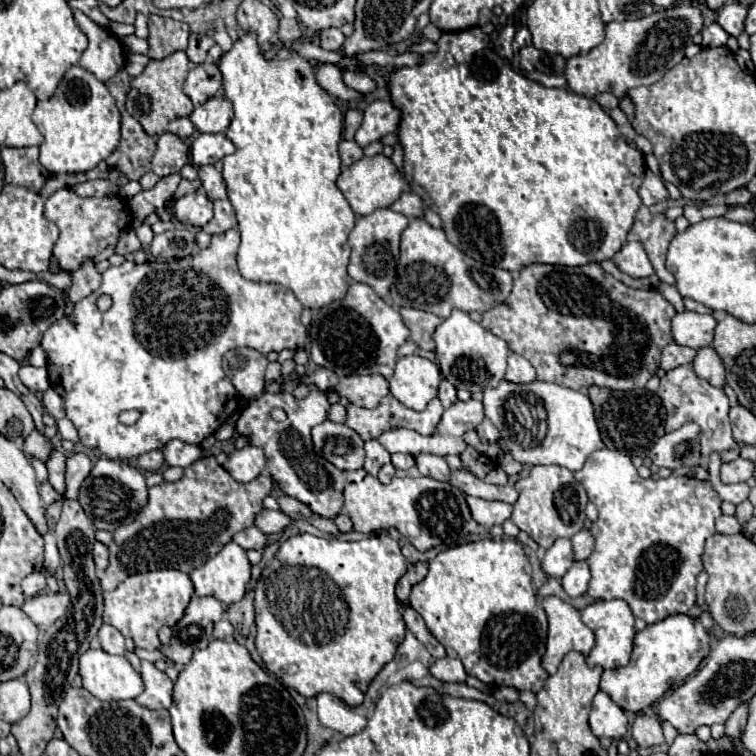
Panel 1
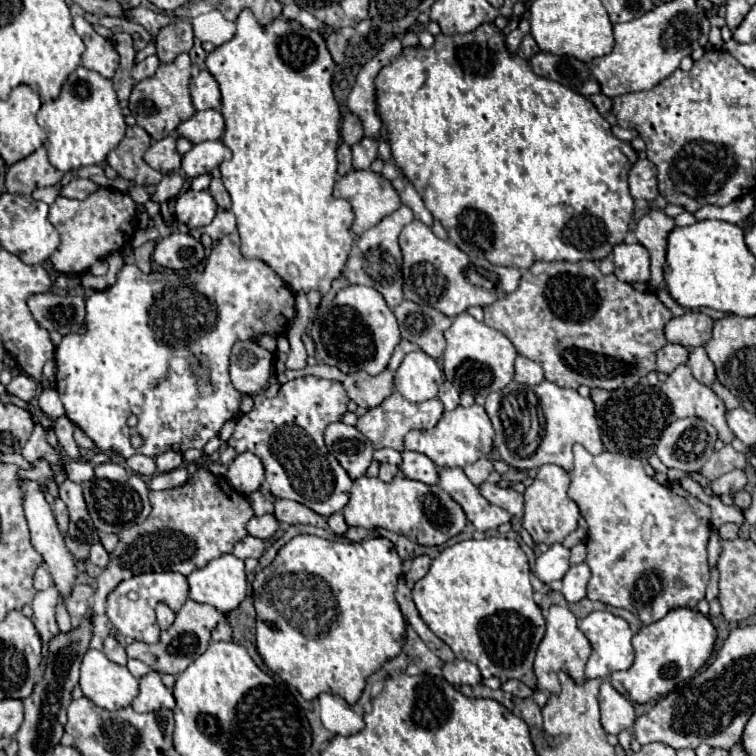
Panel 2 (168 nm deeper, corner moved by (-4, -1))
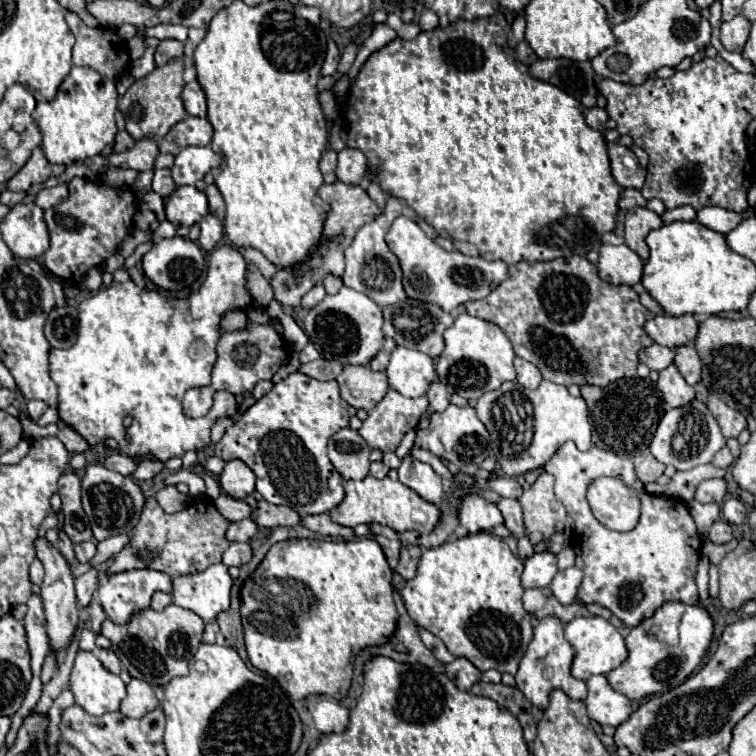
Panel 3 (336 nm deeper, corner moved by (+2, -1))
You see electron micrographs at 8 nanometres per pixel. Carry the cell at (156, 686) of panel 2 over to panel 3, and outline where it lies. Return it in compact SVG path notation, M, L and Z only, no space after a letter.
M132 680L126 686L126 698L120 704L120 712L126 718L142 718L146 716L150 710L154 710L160 702L154 696L154 690L150 684L146 684L144 680Z

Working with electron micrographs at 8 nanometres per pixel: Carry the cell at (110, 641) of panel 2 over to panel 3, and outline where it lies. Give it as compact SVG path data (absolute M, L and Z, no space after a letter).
M96 648L94 654L98 656L98 660L102 662L102 666L112 672L112 674L120 674L120 660L116 658L116 654L112 650L102 650L102 648Z

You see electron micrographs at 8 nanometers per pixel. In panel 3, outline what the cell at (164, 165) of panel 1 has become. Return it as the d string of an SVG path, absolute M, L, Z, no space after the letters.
M138 140L134 148L128 148L124 152L110 152L108 162L110 166L120 166L120 168L134 168L136 172L152 170L154 158L158 156L158 146L154 140Z

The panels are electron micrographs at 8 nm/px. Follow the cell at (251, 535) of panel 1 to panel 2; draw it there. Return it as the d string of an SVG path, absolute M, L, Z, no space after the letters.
M246 536L244 540L240 540L234 546L234 554L238 558L242 558L242 560L246 560L246 558L260 558L264 554L264 542L260 538Z

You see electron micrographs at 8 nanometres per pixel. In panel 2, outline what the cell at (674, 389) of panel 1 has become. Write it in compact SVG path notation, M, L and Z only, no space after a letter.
M678 366L660 388L670 398L676 418L698 416L718 430L718 440L724 444L734 440L732 430L726 424L724 400L718 398L710 386L700 384L688 366Z

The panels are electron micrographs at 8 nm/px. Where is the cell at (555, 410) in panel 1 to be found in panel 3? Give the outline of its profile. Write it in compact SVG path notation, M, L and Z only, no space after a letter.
M542 380L536 390L526 390L516 382L504 382L498 390L486 392L476 404L478 418L490 432L490 448L506 476L520 476L542 468L552 454L568 440L580 450L590 450L588 408L582 396L572 396L566 386Z

